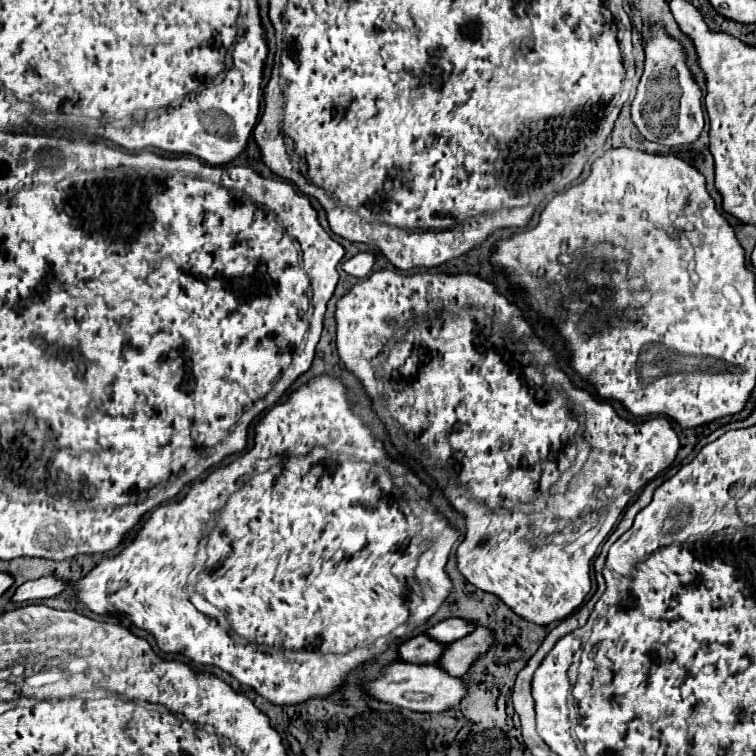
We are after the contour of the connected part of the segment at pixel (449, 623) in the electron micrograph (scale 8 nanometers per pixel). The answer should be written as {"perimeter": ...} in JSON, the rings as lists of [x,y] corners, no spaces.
{"perimeter":[[[449,618],[449,620],[443,620],[443,622],[435,624],[433,628],[429,628],[427,634],[433,640],[439,640],[441,644],[451,644],[455,640],[461,640],[461,638],[469,636],[471,630],[475,630],[475,628],[477,628],[475,624],[469,624],[463,618]]]}

